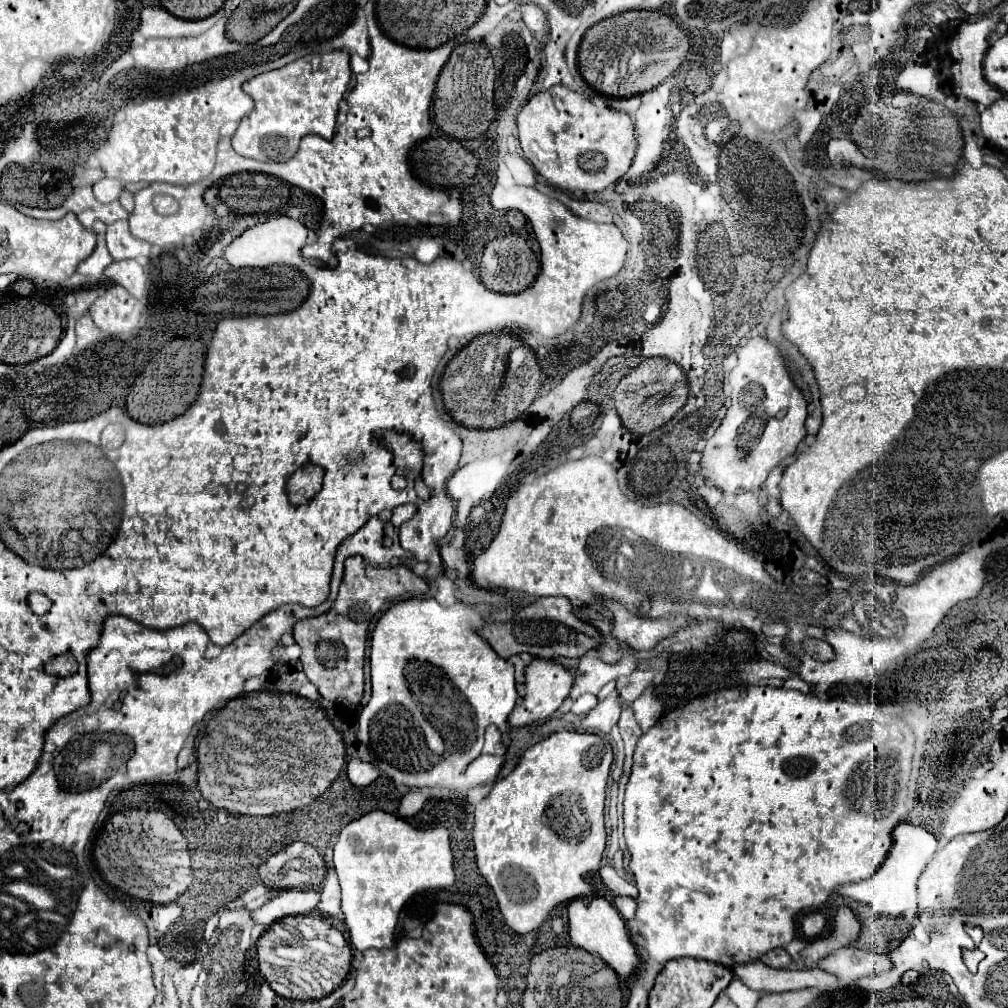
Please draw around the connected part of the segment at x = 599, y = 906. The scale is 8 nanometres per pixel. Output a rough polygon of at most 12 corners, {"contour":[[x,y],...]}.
{"contour":[[600,896],[568,906],[570,940],[620,978],[638,968],[624,920]]}

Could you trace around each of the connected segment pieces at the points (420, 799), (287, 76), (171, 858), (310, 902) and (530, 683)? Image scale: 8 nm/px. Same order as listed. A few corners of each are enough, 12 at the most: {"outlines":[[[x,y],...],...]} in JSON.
{"outlines":[[[420,790],[400,800],[400,814],[414,816],[426,802]],[[348,52],[306,56],[244,82],[256,106],[234,150],[284,162],[334,136]],[[158,810],[110,816],[94,858],[132,898],[192,884],[186,840]],[[284,890],[254,912],[270,926],[284,916],[308,914],[320,902],[318,890]],[[556,662],[526,666],[526,696],[510,728],[546,720],[568,698],[570,672]]]}

